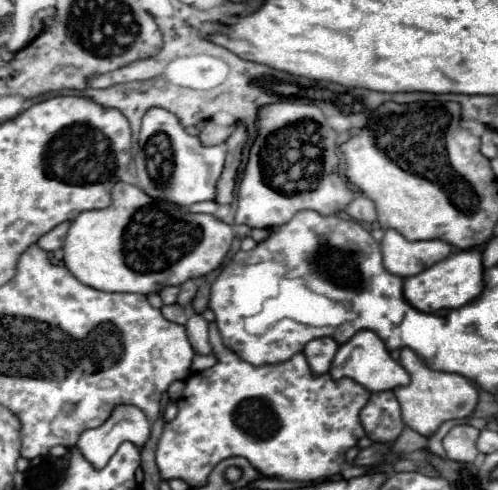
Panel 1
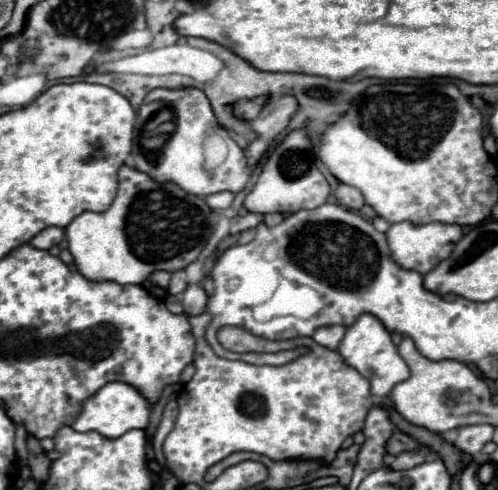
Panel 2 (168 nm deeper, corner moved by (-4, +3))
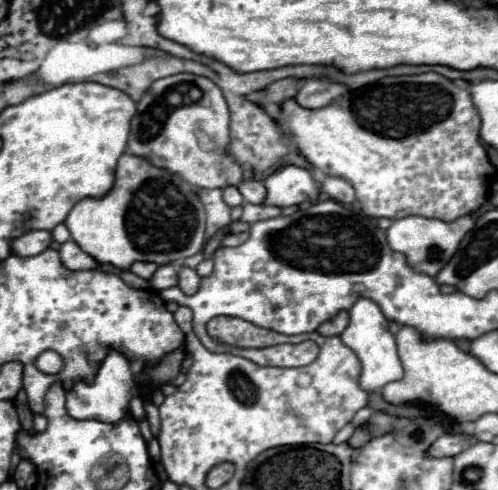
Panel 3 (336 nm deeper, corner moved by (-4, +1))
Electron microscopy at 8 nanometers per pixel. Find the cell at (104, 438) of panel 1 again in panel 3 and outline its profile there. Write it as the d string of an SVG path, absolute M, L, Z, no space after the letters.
M111 350L105 360L101 362L95 378L91 384L77 380L69 392L67 392L67 414L75 420L101 420L101 422L119 422L129 416L129 400L135 396L135 382L129 368L129 360L117 352Z

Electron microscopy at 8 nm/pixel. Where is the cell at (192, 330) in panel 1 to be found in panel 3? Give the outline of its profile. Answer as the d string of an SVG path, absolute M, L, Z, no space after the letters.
M183 266L179 270L179 288L185 292L185 294L195 294L195 290L199 288L199 276L193 268L187 268Z

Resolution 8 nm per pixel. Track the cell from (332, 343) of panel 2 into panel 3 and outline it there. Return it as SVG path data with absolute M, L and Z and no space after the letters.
M339 310L331 320L323 322L317 328L317 332L319 334L341 334L345 330L345 326L347 326L347 318L349 318L349 314L345 310Z

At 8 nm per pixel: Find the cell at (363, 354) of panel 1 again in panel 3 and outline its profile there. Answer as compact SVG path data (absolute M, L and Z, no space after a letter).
M359 298L351 308L349 308L349 324L341 332L341 340L345 346L349 346L359 362L361 362L361 374L359 374L359 386L367 392L383 388L387 382L395 382L403 378L403 366L397 356L397 346L395 346L395 336L389 332L389 322L379 310L379 306L369 300L369 298Z

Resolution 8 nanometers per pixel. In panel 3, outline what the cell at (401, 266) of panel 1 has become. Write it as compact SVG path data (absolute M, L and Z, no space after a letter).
M469 214L461 216L453 222L443 222L443 220L435 220L435 218L423 218L423 216L405 216L399 220L393 220L393 224L387 230L387 242L389 242L391 250L405 254L407 264L413 270L435 278L441 272L441 268L453 258L453 254L459 248L459 242L473 228L473 224L475 224L475 220Z

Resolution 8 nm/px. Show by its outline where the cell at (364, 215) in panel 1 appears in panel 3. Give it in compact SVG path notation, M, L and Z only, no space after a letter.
M335 176L325 178L323 184L321 184L321 190L325 194L329 194L329 198L333 198L333 200L337 200L341 204L353 204L355 202L353 186L343 178L335 178Z

